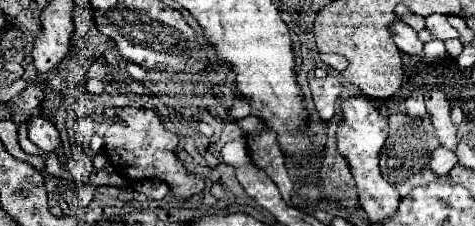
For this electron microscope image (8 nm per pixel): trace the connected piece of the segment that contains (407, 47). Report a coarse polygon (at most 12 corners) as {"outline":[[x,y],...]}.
{"outline":[[395,20],[389,30],[397,48],[423,62],[423,42],[405,22]]}

